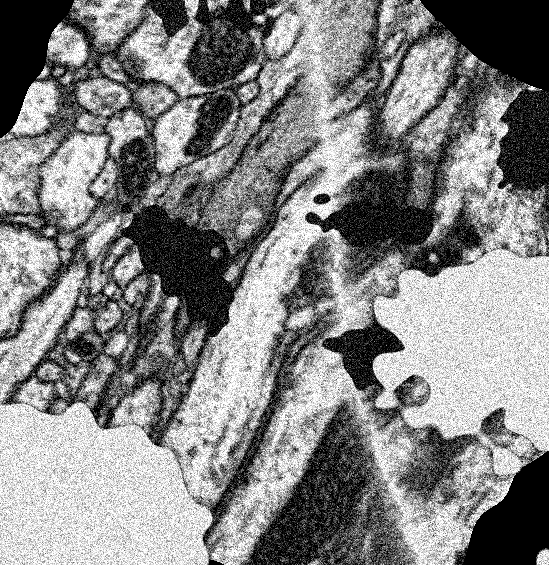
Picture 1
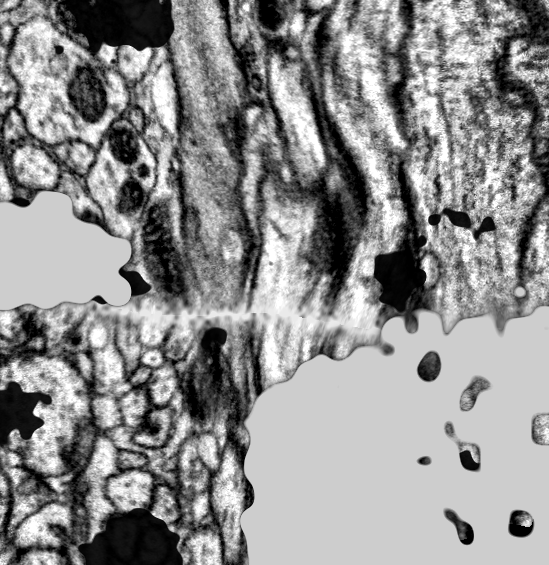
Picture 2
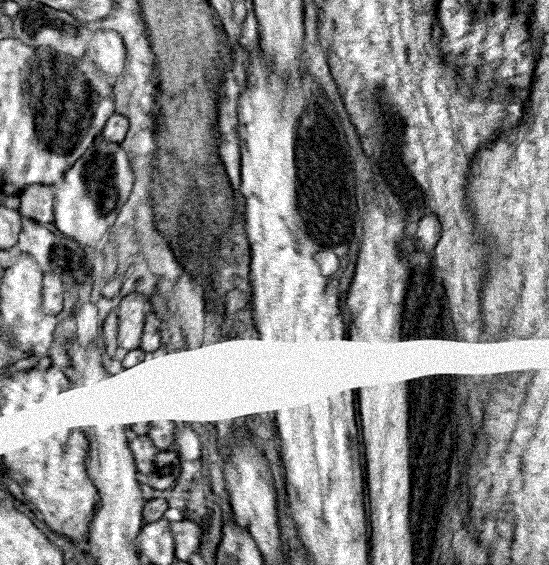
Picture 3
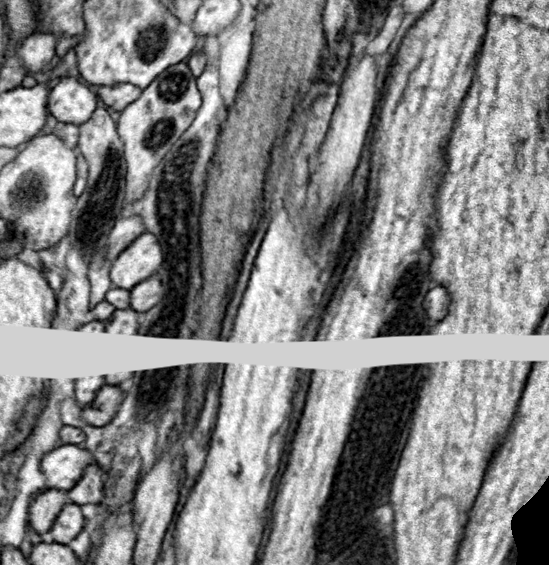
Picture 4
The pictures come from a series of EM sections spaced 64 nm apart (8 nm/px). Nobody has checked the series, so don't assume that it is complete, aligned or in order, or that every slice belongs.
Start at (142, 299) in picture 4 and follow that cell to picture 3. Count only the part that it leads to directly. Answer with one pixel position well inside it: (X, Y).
(150, 340)

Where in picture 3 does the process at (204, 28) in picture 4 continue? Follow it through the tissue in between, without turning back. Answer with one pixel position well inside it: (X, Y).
(106, 46)

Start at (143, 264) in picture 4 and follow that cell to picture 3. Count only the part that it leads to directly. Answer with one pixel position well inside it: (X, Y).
(131, 309)

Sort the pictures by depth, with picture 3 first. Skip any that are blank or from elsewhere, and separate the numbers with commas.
3, 1, 2, 4

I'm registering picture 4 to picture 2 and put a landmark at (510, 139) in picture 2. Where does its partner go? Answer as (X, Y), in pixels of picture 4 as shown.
(544, 190)

